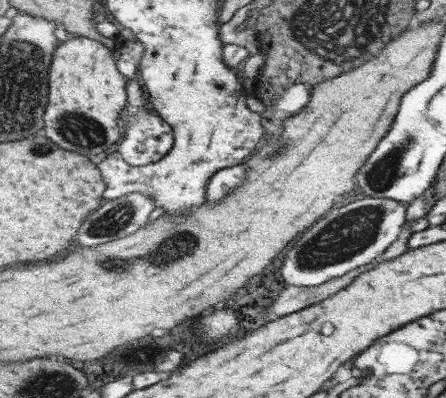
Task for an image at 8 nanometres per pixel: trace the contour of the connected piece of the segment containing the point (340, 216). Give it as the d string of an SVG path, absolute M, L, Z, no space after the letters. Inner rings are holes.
M365 196L349 199L340 208L331 209L313 226L303 231L292 249L286 254L280 268L284 282L289 286L319 286L319 284L329 282L331 278L339 278L345 272L351 272L353 268L379 260L381 258L379 254L383 254L387 246L397 238L401 224L405 221L405 209L406 205L403 202L395 202L391 198L378 199Z

